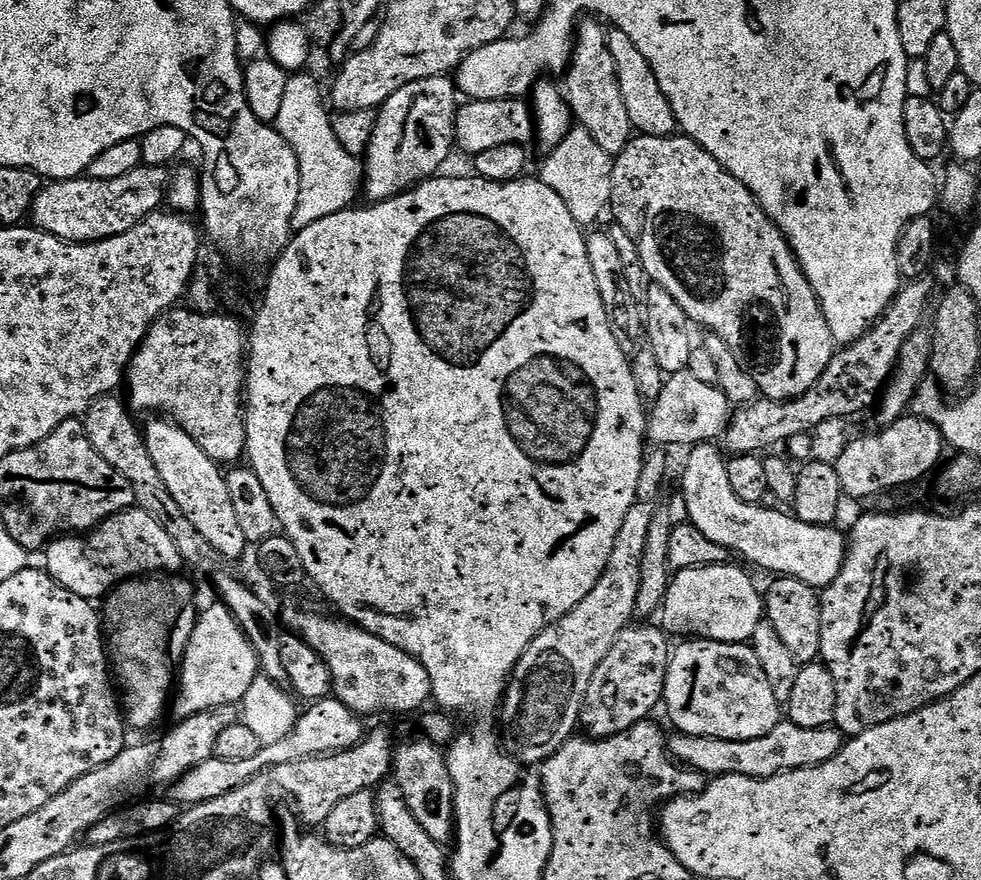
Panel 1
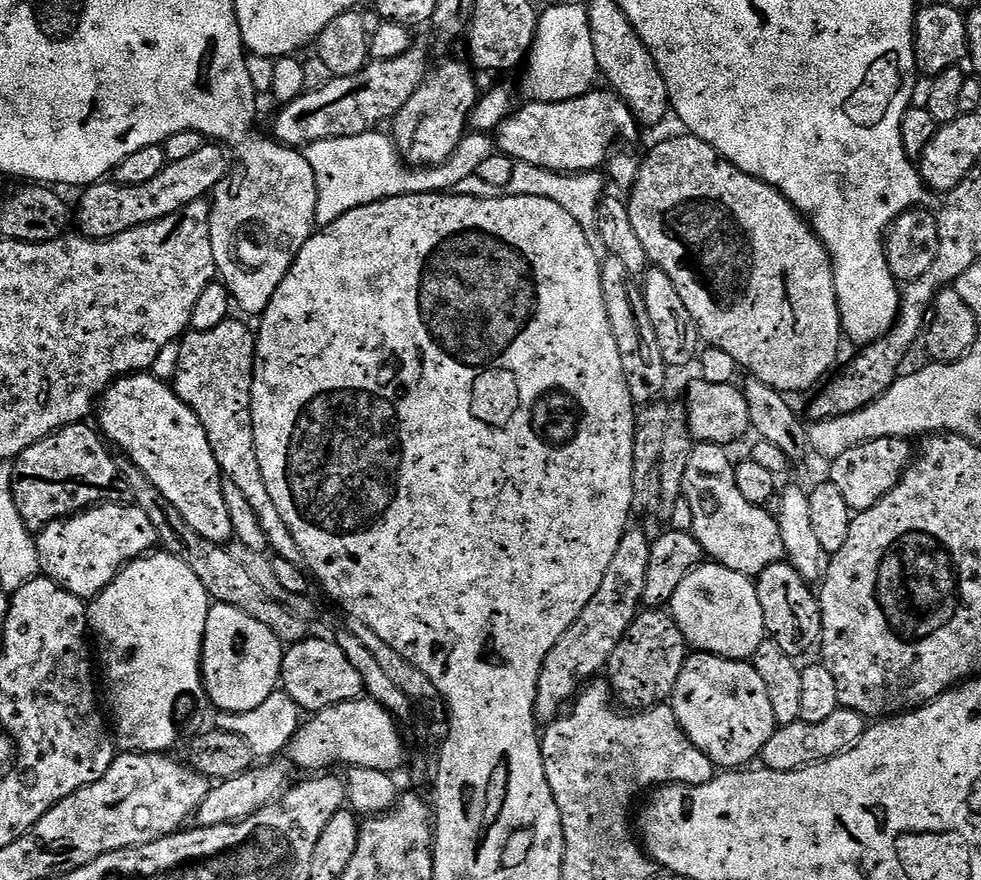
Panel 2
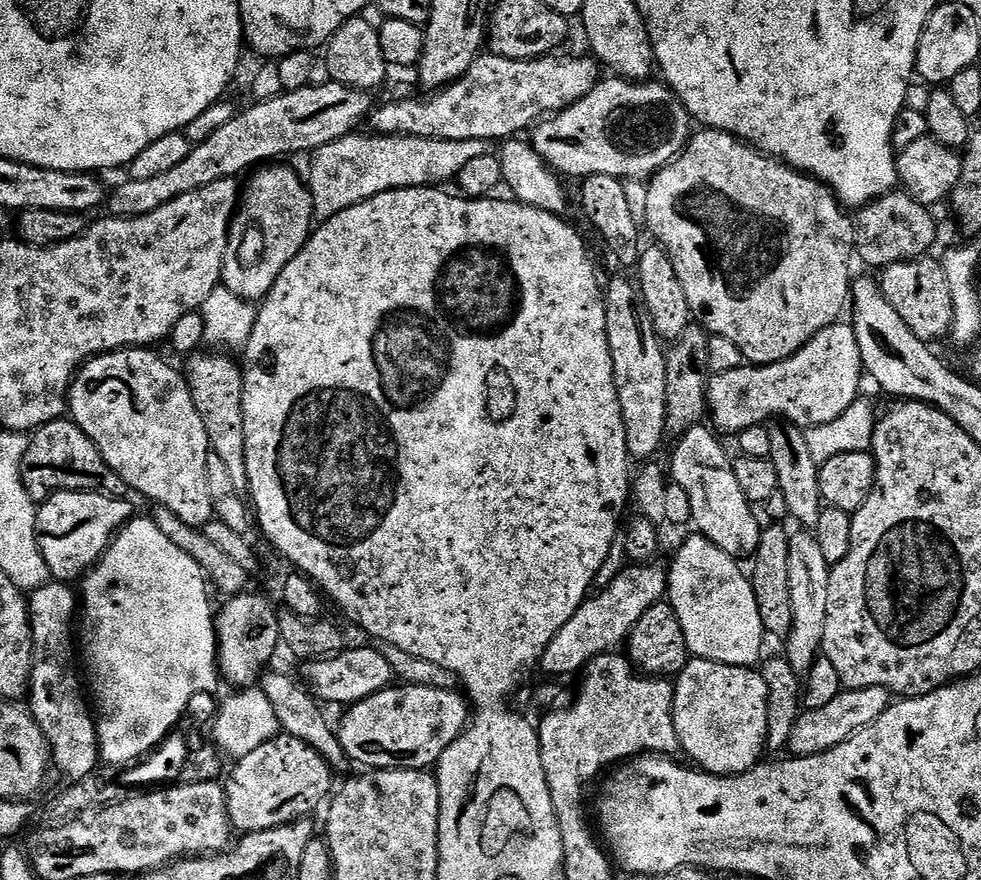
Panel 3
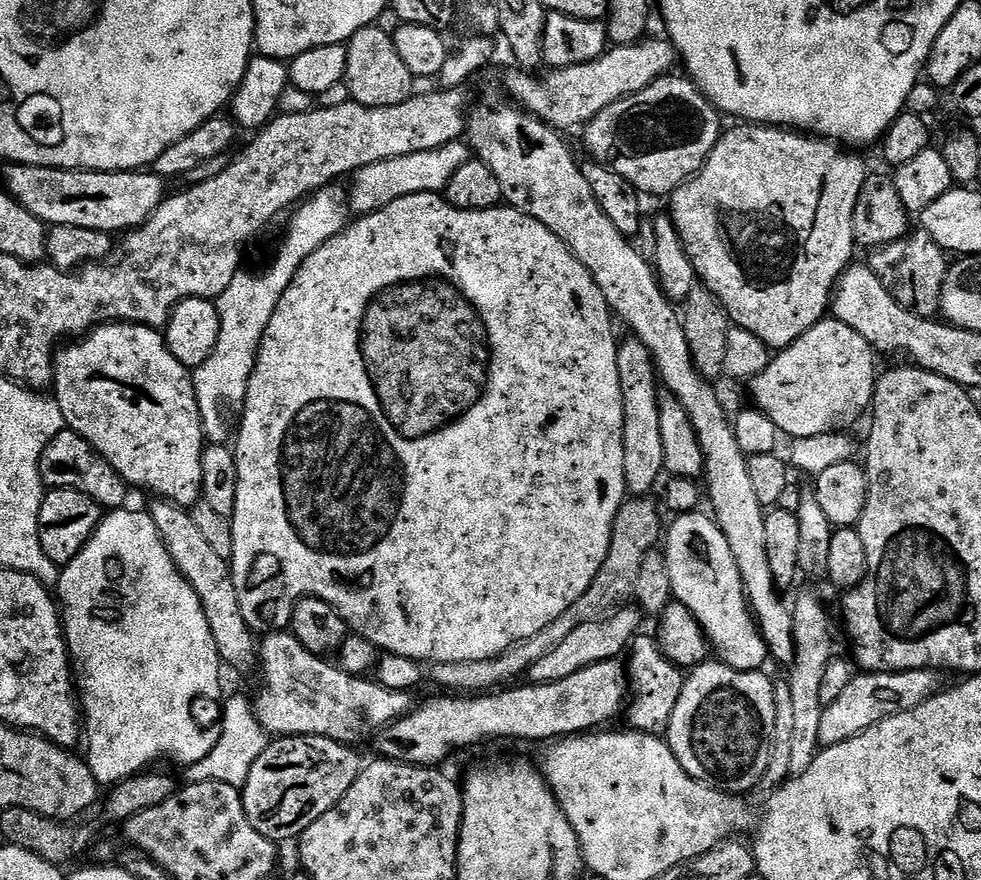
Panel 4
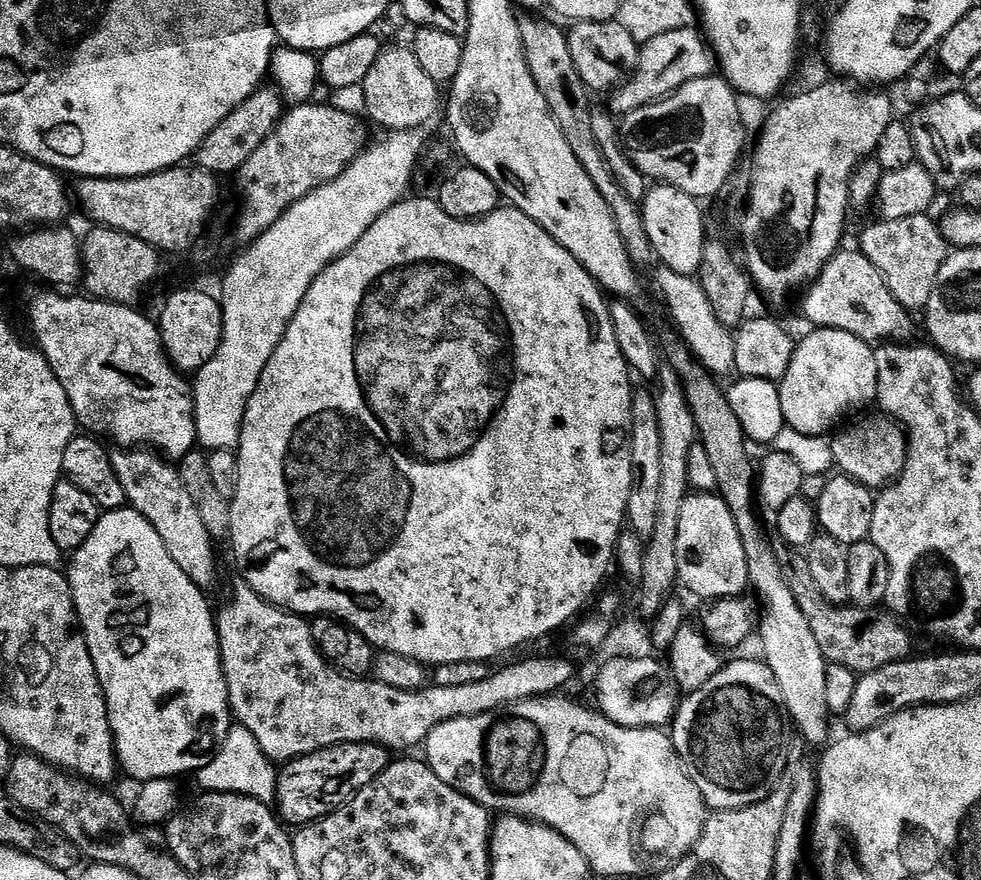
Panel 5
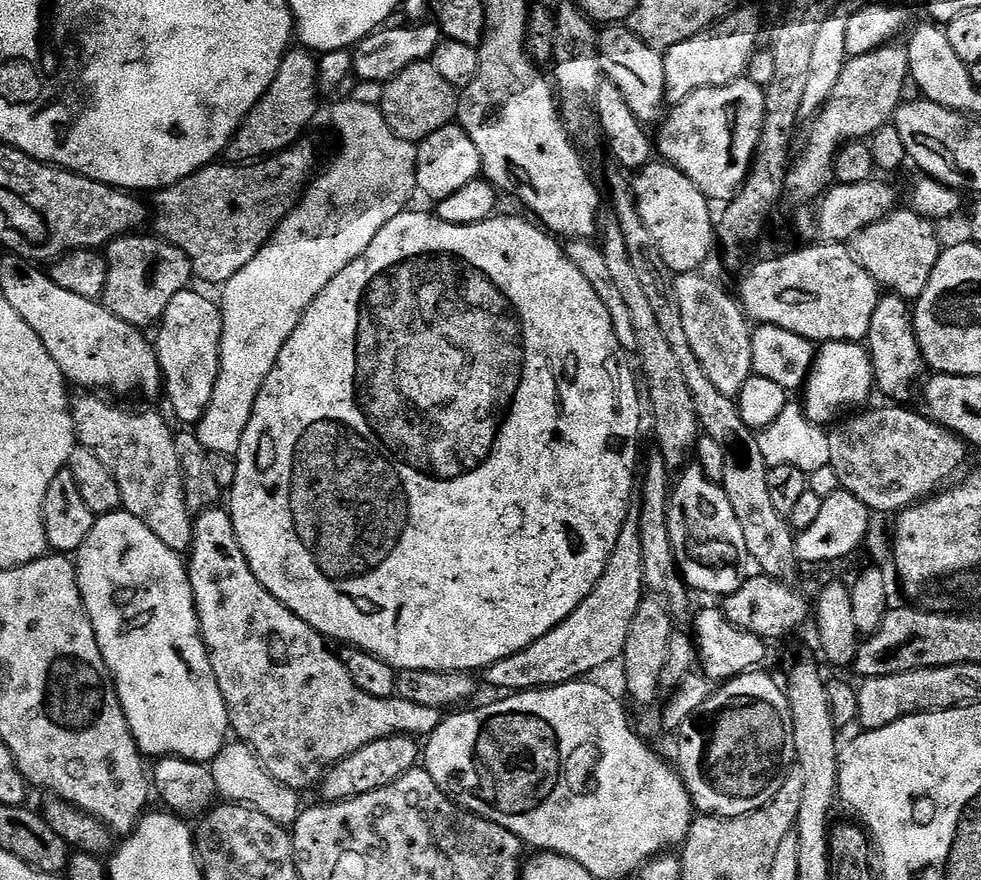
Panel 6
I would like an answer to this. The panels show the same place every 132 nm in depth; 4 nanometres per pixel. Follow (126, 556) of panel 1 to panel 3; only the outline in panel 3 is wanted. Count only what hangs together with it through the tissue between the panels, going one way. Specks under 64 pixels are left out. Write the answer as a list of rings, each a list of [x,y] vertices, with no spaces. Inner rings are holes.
[[[54,492],[37,507],[36,541],[53,581],[79,581],[99,564],[115,540],[116,533],[133,519],[134,512],[130,501],[131,499],[119,496],[103,496],[100,492]]]

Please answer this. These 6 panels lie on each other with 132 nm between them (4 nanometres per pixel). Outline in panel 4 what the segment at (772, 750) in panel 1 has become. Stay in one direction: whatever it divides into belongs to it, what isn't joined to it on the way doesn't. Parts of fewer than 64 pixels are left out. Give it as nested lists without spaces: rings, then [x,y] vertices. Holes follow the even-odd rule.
[[[931,668],[910,670],[909,672],[866,672],[853,675],[850,686],[842,690],[835,702],[823,705],[821,726],[818,738],[823,747],[829,748],[838,742],[846,742],[866,730],[870,726],[878,726],[886,718],[894,714],[902,714],[906,710],[915,710],[941,691],[941,673]]]

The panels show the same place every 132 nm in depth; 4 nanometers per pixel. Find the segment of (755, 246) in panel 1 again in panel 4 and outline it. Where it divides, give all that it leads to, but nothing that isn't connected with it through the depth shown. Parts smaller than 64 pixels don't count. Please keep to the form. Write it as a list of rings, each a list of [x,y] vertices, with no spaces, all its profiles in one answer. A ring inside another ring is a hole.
[[[744,122],[736,127],[740,128],[732,128],[729,132],[727,129],[721,135],[720,141],[705,160],[702,170],[671,193],[670,215],[680,235],[682,246],[694,266],[699,283],[714,293],[716,299],[720,301],[720,305],[728,312],[729,321],[735,327],[750,330],[750,334],[754,334],[754,338],[762,338],[762,342],[766,342],[769,350],[783,350],[789,348],[798,338],[802,338],[802,334],[810,331],[818,321],[825,319],[836,285],[839,284],[840,277],[844,275],[845,270],[853,263],[852,248],[857,247],[852,233],[854,206],[858,202],[858,194],[870,172],[869,169],[864,169],[863,162],[852,153],[855,151],[831,140],[822,140],[818,136],[767,124]]]

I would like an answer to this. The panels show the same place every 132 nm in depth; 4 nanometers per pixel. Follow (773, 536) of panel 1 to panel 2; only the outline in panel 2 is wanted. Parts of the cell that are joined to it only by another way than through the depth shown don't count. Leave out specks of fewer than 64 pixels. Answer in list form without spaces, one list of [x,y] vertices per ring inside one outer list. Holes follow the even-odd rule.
[[[703,442],[697,443],[692,449],[689,465],[686,466],[686,476],[683,479],[683,497],[685,503],[688,502],[692,516],[693,526],[691,525],[690,528],[705,555],[708,555],[715,563],[755,578],[762,570],[766,570],[766,566],[779,564],[785,559],[784,539],[776,516],[768,513],[767,507],[754,506],[743,497],[734,479],[735,463],[730,460],[726,452],[727,449],[723,445]]]

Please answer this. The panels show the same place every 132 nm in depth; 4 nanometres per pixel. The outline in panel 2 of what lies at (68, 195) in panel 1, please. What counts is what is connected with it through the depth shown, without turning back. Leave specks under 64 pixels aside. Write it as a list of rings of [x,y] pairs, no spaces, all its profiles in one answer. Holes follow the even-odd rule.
[[[206,142],[200,150],[182,161],[165,164],[162,174],[150,178],[150,182],[142,182],[138,186],[115,182],[89,184],[83,189],[80,209],[77,212],[75,209],[75,223],[76,220],[80,223],[79,231],[89,240],[108,240],[131,228],[166,218],[166,214],[174,214],[182,206],[190,206],[190,202],[203,200],[215,193],[218,182],[222,182],[230,172],[227,154],[219,143]]]

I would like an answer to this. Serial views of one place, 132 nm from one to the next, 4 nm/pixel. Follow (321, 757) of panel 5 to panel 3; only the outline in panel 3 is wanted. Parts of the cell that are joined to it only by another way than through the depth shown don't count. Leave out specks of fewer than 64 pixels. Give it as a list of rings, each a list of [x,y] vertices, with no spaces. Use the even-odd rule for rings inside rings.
[[[278,734],[258,746],[258,750],[239,757],[235,764],[236,769],[227,773],[228,784],[223,789],[228,822],[240,834],[265,832],[311,817],[311,812],[320,803],[323,805],[333,791],[332,768],[306,742],[298,742],[298,738]]]

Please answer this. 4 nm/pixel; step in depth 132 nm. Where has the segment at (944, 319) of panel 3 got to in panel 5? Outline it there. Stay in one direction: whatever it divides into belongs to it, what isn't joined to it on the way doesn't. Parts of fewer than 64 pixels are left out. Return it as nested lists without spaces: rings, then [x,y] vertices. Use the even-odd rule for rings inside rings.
[[[928,214],[897,220],[880,218],[877,219],[877,224],[870,225],[860,236],[858,251],[880,271],[890,294],[894,294],[904,310],[927,309],[934,282],[938,278],[938,270],[950,255],[949,245],[932,218]]]

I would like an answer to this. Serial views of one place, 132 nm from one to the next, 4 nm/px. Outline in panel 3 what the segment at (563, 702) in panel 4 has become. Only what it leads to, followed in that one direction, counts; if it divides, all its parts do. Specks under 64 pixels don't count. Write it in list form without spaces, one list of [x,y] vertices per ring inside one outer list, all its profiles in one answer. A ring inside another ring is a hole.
[[[413,684],[383,688],[378,694],[351,705],[345,712],[348,713],[345,714],[344,721],[338,724],[338,735],[349,761],[353,765],[361,764],[361,769],[364,770],[431,769],[440,761],[444,751],[466,731],[470,723],[469,701],[459,691],[434,690],[428,686],[414,686]]]

